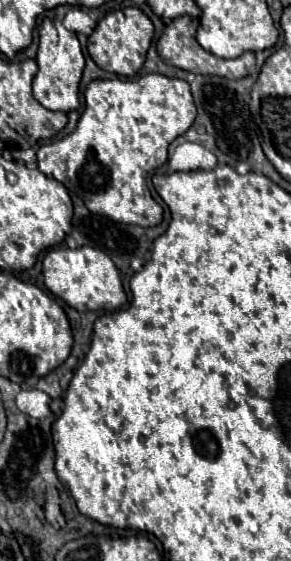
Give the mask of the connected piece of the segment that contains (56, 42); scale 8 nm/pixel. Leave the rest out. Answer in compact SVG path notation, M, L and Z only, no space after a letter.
M44 19L40 25L40 45L38 45L38 73L32 81L32 93L34 99L50 109L50 111L74 111L78 109L78 85L80 85L80 77L82 77L82 69L84 69L84 55L82 55L82 47L80 41L76 37L76 33L68 31L62 21L58 19Z

